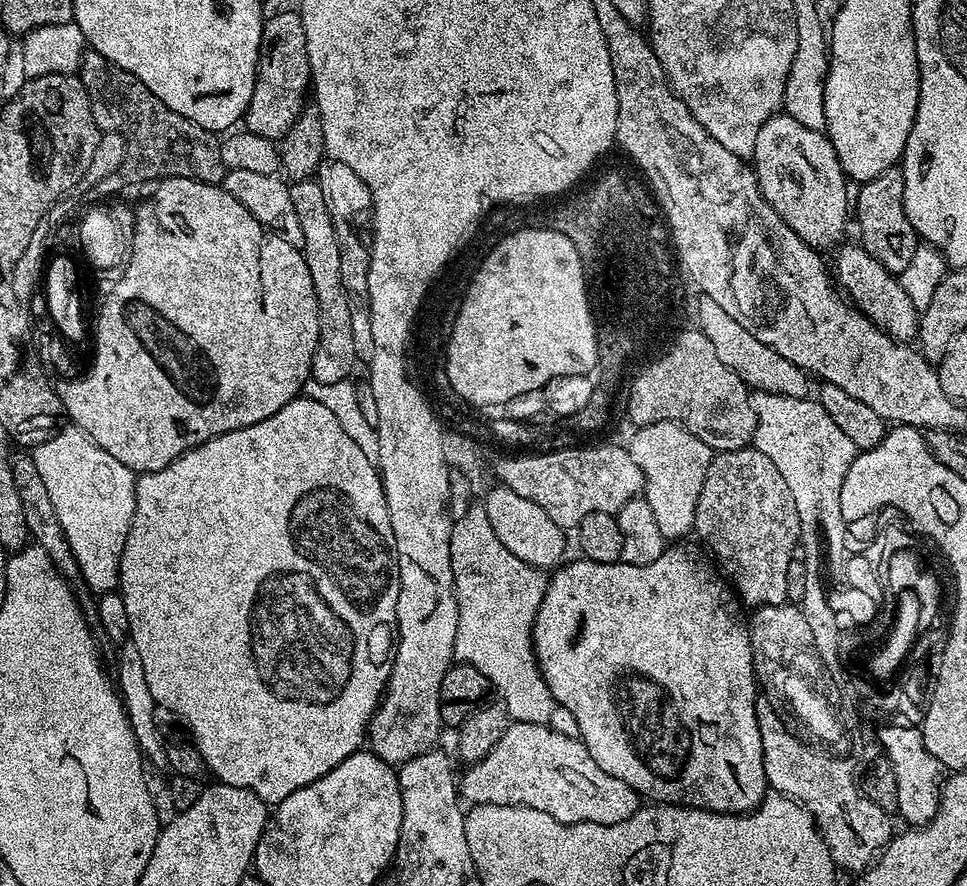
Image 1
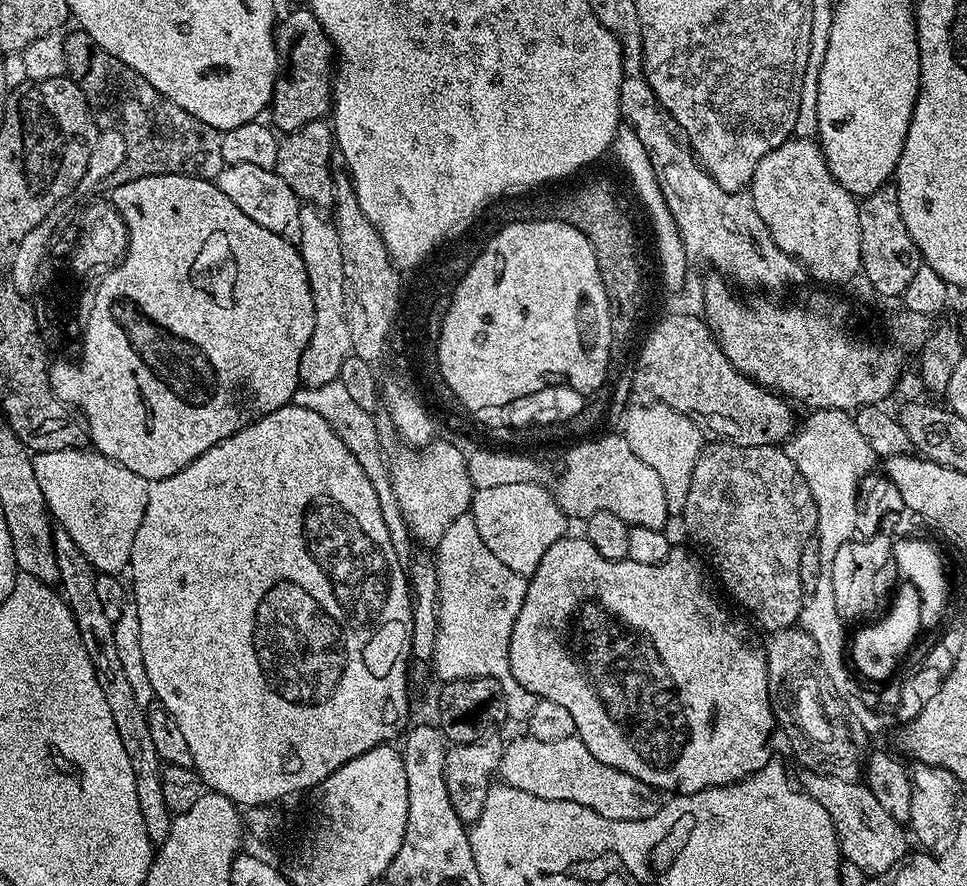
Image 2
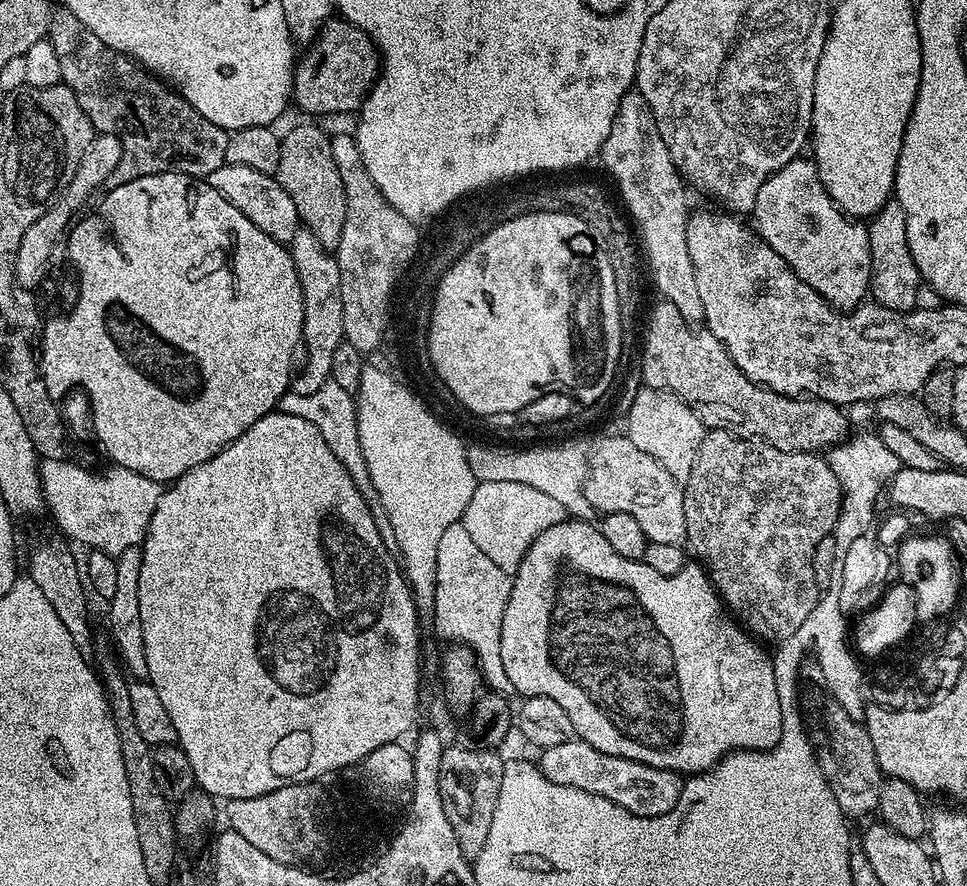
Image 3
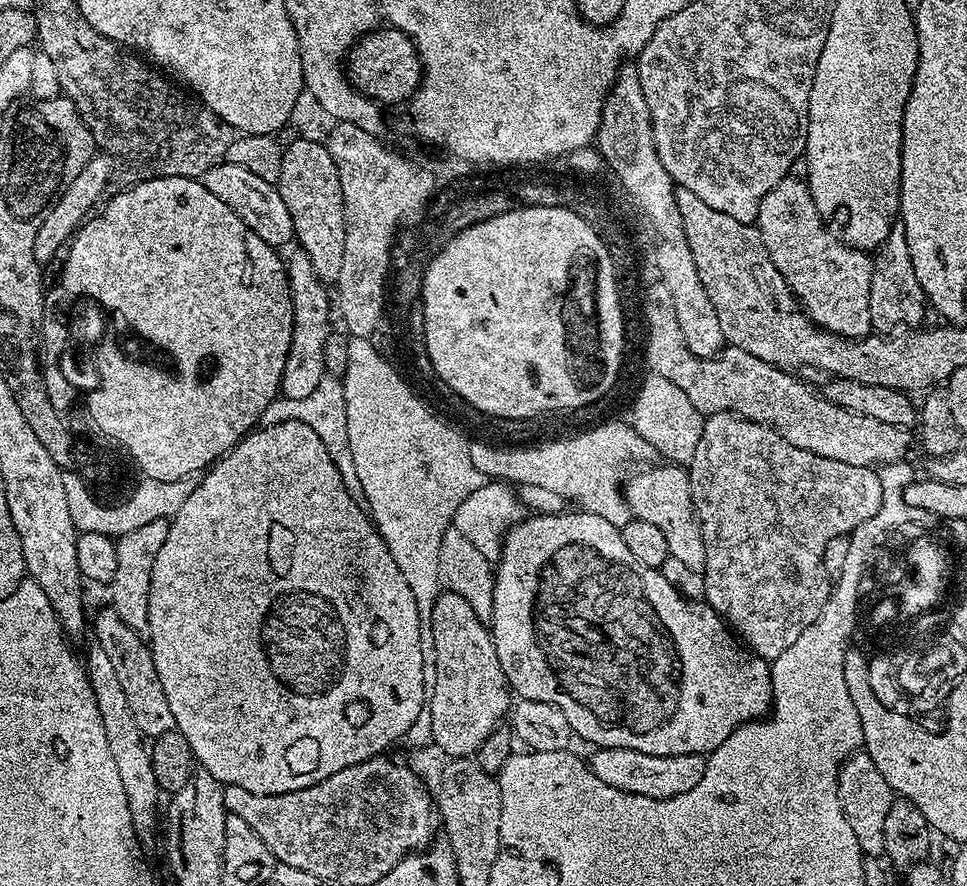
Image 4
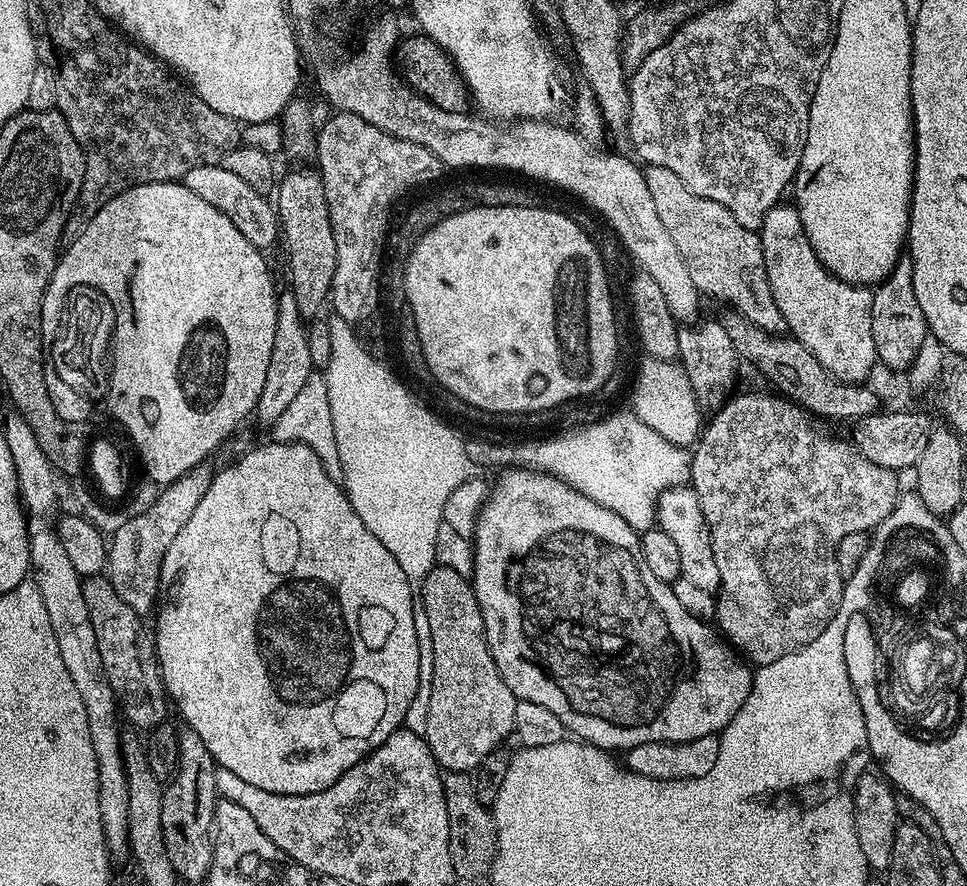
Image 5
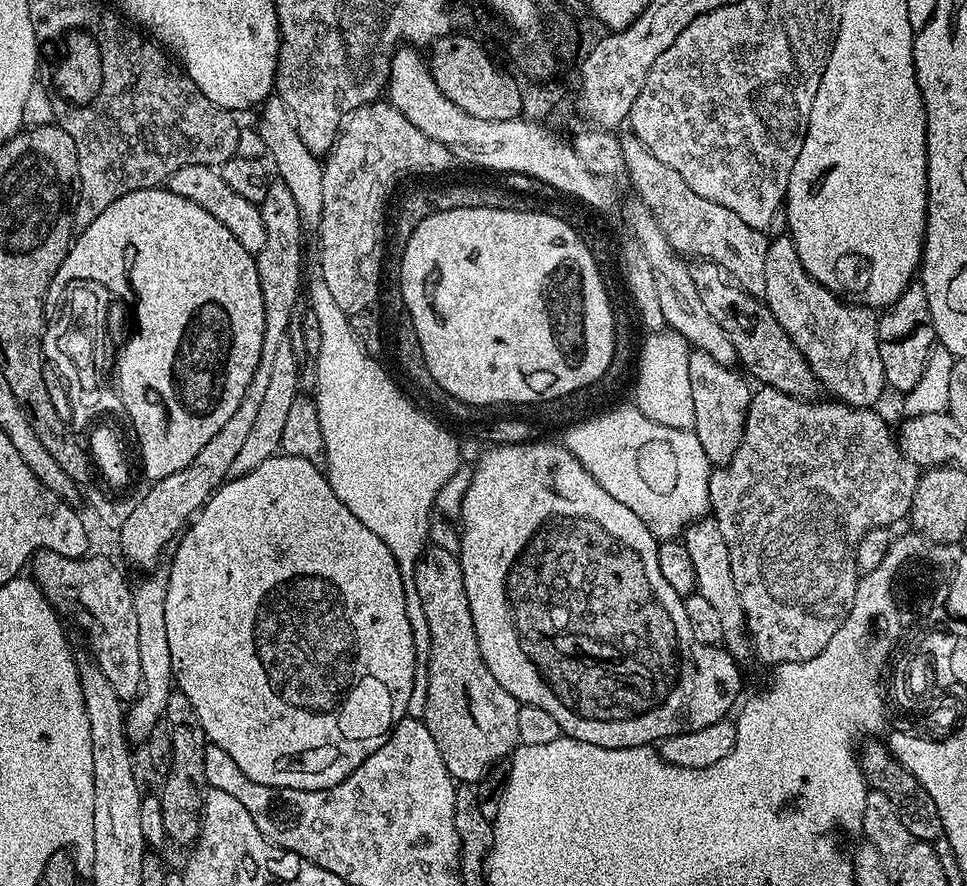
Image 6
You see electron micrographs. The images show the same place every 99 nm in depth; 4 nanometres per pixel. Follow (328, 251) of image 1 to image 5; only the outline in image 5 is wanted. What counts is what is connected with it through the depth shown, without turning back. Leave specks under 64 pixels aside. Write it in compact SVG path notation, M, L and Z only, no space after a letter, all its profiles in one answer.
M290 290L279 293L278 330L274 334L274 350L270 354L270 370L266 370L266 383L262 385L262 394L256 403L255 419L268 426L275 425L278 414L298 398L302 386L314 371L310 358L310 342L306 320L300 316L294 294Z

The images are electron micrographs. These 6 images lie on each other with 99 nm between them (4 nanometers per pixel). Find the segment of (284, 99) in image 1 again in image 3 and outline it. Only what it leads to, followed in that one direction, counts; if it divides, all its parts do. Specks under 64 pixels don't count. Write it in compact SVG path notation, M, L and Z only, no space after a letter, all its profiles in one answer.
M329 18L320 26L316 39L307 45L308 48L296 61L296 73L292 76L292 100L304 112L309 112L309 117L332 116L335 112L355 113L364 104L368 91L376 83L380 74L382 61L380 49L376 43L358 26L343 18Z

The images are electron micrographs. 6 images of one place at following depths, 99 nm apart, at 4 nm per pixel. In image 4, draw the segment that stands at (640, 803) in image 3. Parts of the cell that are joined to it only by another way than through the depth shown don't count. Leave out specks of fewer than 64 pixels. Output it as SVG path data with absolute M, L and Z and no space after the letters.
M596 748L593 751L590 767L592 773L606 786L614 786L614 790L622 790L630 794L642 794L646 798L665 800L678 794L686 794L702 782L704 756L694 754L674 754L663 756L662 754L642 754L642 750L630 750L629 748Z

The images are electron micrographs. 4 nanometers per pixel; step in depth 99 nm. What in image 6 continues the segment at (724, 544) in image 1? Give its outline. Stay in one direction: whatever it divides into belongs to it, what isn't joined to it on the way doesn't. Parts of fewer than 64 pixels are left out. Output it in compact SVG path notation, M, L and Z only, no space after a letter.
M757 387L753 391L752 400L748 403L744 433L734 458L728 464L717 467L708 479L710 512L718 530L722 530L722 538L726 538L726 550L730 552L730 571L734 573L734 586L738 590L738 598L742 600L744 627L754 649L754 656L757 656L762 663L768 664L767 666L786 662L806 662L814 658L814 654L822 654L822 650L826 650L826 642L830 642L830 638L838 634L854 602L858 573L852 549L870 530L896 526L903 516L905 519L911 513L914 490L922 475L921 469L900 453L900 445L893 429L892 432L888 429L887 422L876 413L876 410L849 408L847 404L839 402L816 403L812 400L799 400L790 394L782 394L782 390Z

